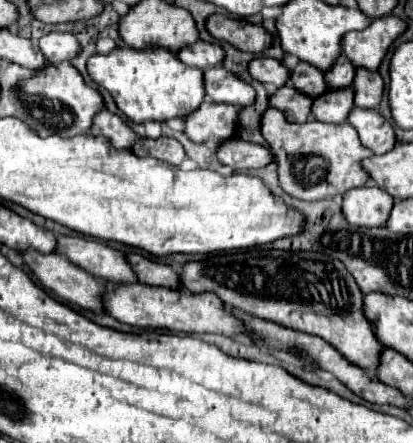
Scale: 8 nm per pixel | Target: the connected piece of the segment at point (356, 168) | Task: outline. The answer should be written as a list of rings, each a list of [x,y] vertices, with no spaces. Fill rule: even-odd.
[[[268,108],[260,116],[260,132],[276,156],[280,188],[292,198],[324,200],[350,188],[358,188],[368,180],[360,162],[372,152],[360,144],[358,132],[348,122],[326,124],[308,120],[304,124],[290,124],[280,110]]]

